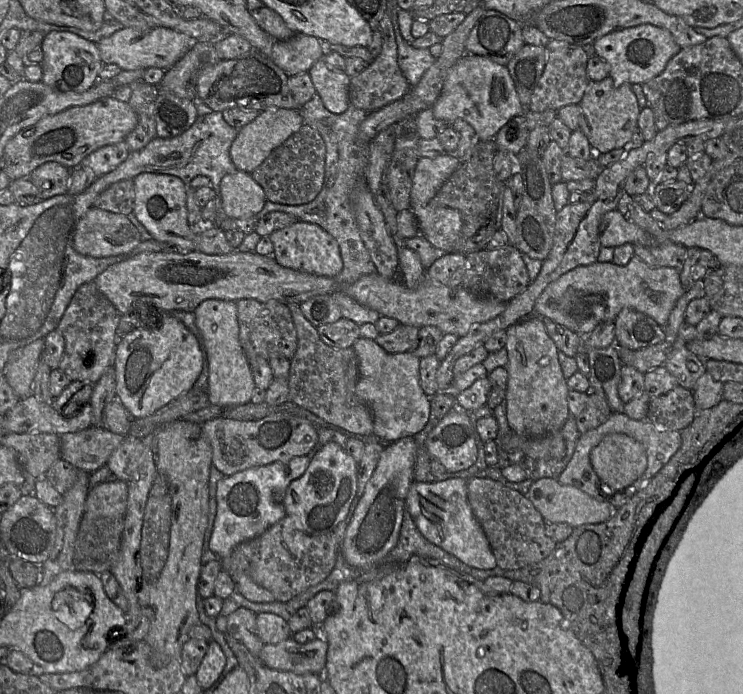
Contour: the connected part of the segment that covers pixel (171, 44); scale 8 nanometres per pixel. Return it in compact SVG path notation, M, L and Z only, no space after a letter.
M125 27L101 39L96 46L104 64L116 64L123 71L155 67L167 70L180 60L192 43L190 36L165 27L153 27L146 30Z

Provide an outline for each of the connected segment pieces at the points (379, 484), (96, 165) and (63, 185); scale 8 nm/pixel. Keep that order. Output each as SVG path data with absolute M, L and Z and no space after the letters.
M412 436L389 443L382 451L341 545L340 554L350 566L361 570L374 569L387 561L390 552L397 545L406 497L414 482L416 453L417 446Z
M124 140L97 149L86 156L78 167L89 168L96 177L100 177L117 168L127 159L129 153Z
M47 162L36 168L27 177L38 189L40 200L66 194L71 170L57 162Z

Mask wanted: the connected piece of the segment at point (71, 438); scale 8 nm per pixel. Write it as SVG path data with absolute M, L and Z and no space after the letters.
M90 426L60 438L60 457L79 470L93 473L106 465L111 454L125 439L105 427Z

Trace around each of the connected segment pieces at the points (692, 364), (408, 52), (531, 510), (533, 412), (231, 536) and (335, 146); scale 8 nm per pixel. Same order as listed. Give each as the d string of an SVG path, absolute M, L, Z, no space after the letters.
M679 338L670 340L673 344L671 353L665 362L668 371L676 378L678 385L693 390L698 379L706 372L705 361L701 360L697 355L687 349L686 343Z
M394 31L398 47L398 64L411 87L416 86L424 73L437 60L430 53L429 48L414 48L410 45L403 48L398 31Z
M476 476L467 480L467 495L472 512L488 538L497 566L503 569L517 569L528 566L545 559L555 549L556 542L547 536L543 516L526 495L488 477Z
M540 317L525 318L508 327L506 334L508 384L505 399L510 428L529 437L561 431L570 415L567 402L570 389L559 363L558 348L544 322Z
M306 455L297 456L287 462L249 468L218 482L217 514L209 547L220 560L228 557L236 545L261 535L286 516L286 490L293 480L304 474L310 461Z
M317 92L310 101L300 108L299 112L303 117L304 124L316 129L326 144L323 187L314 200L302 205L286 205L266 200L264 207L255 216L260 219L267 213L280 211L294 216L297 221L314 223L322 227L338 242L343 260L343 269L335 278L341 286L346 286L354 283L363 275L377 273L376 266L360 236L350 200L352 189L359 181L366 180L366 169L369 164L369 146L358 146L356 141L359 126L368 113L352 104L341 114L332 113L326 108Z

